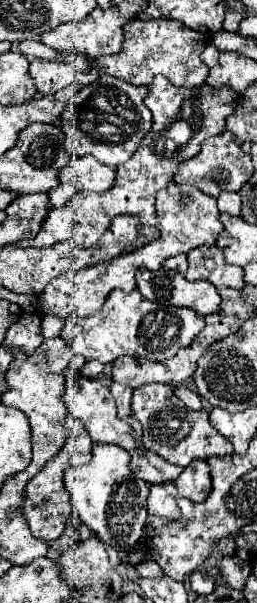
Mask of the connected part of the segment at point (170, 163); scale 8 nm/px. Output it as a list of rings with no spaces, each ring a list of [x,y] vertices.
[[[154,80],[150,84],[148,96],[144,98],[144,104],[152,112],[152,128],[142,138],[134,156],[116,168],[114,188],[102,194],[80,192],[72,196],[66,206],[50,210],[48,218],[44,220],[40,232],[34,238],[18,240],[16,246],[46,248],[56,242],[76,238],[80,246],[88,248],[88,246],[94,246],[98,238],[108,230],[112,218],[122,216],[122,214],[142,218],[142,222],[156,226],[158,224],[156,210],[154,210],[156,192],[160,188],[166,188],[166,184],[174,178],[180,162],[200,152],[200,144],[208,136],[216,136],[224,130],[226,118],[236,110],[238,96],[232,96],[232,92],[220,92],[216,88],[202,86],[202,104],[196,104],[192,90],[170,86],[166,80]]]

